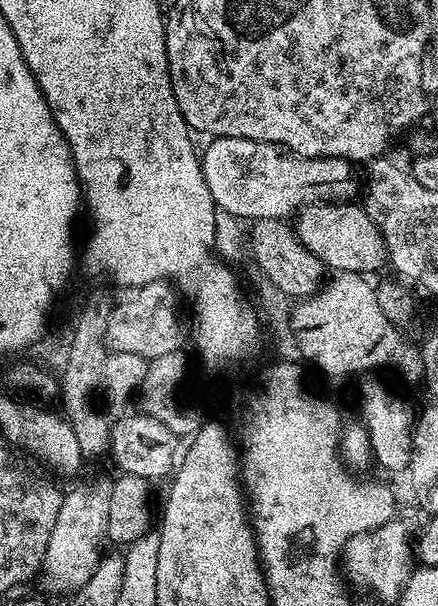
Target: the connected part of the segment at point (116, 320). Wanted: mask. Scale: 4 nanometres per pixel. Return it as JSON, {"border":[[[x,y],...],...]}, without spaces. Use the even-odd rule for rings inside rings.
{"border":[[[165,279],[140,286],[131,294],[132,300],[115,303],[108,320],[106,345],[112,352],[130,352],[147,360],[179,349],[182,326],[178,320],[178,298],[175,287]]]}

